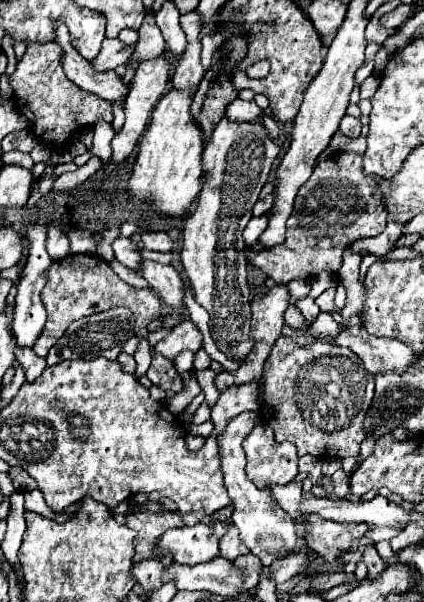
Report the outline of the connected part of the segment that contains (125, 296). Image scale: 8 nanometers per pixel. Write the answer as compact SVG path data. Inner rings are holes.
M67 255L61 261L53 261L49 267L49 279L45 291L41 291L41 301L47 309L47 323L41 339L33 345L33 351L39 357L47 357L47 351L57 343L57 339L67 331L67 327L87 315L111 309L111 307L129 307L135 315L135 335L145 337L148 334L147 325L155 315L159 315L161 303L153 289L137 289L127 285L107 261L99 259L97 255Z

